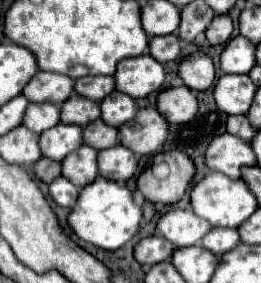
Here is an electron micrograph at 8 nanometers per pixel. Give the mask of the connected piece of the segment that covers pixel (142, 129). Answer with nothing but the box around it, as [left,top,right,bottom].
[119,108,167,156]

